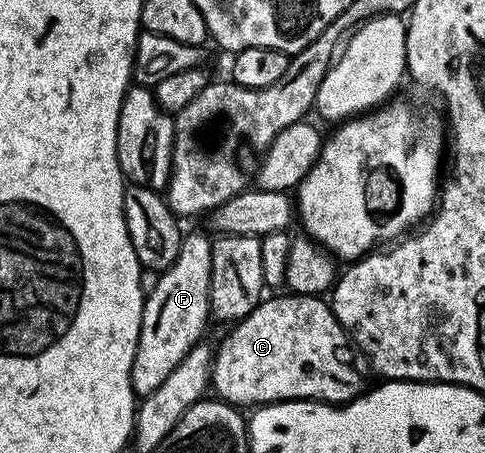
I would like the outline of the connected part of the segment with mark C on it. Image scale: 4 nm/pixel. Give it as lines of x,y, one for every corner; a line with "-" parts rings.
285,292
282,298
266,297
246,318
241,319
230,330
233,331
221,343
216,343
213,355
211,386
214,391
217,389
216,397
218,399
224,400
238,408
246,408
245,406
256,408
267,406
270,402
292,402
294,400
316,400
330,404
344,404
353,401
354,398
361,397
363,393
361,374
353,367
353,354
355,355
355,350
351,345
350,335
339,324
339,320
333,315
332,305
324,297
311,294
295,294
292,292

